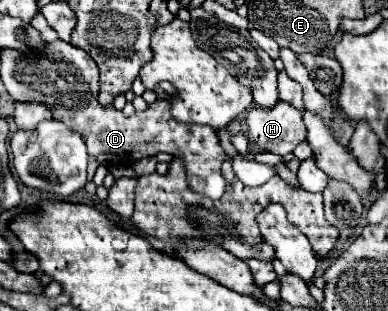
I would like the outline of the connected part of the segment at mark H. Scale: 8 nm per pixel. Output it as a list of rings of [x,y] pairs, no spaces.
[[[279,101],[277,107],[271,109],[251,107],[245,115],[247,139],[261,151],[287,155],[305,141],[305,125],[301,123],[301,117],[303,113],[285,101]]]

